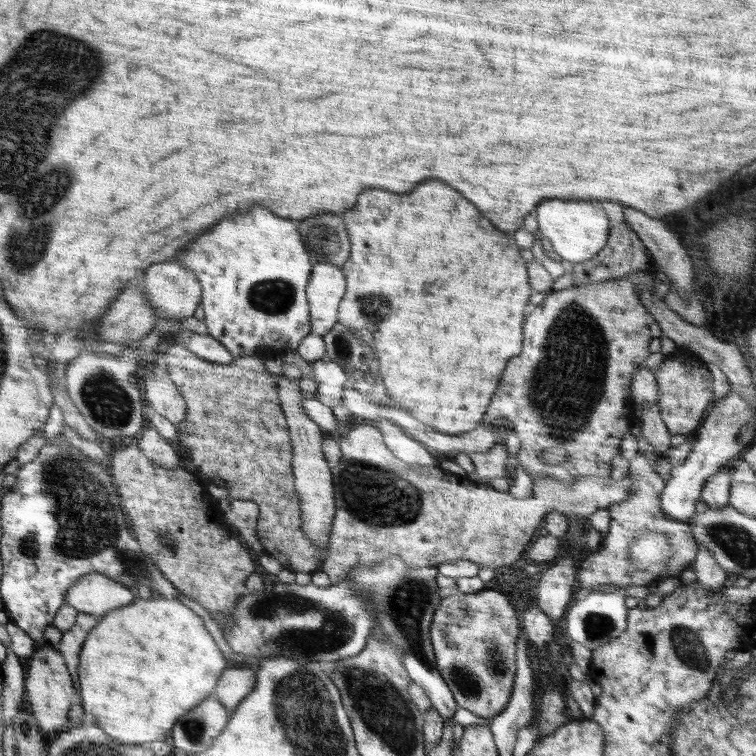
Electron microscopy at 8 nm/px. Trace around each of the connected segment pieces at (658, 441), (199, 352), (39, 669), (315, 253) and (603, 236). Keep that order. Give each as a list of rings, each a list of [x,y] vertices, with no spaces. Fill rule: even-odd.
[[[642,404],[640,407],[643,408],[640,419],[644,438],[654,446],[659,454],[667,455],[672,447],[671,435],[662,421],[659,407],[656,404]]]
[[[188,329],[179,332],[179,336],[184,340],[186,348],[196,354],[198,358],[218,364],[230,364],[234,362],[234,356],[230,351],[209,334],[193,333]]]
[[[53,646],[36,650],[31,655],[28,676],[25,677],[26,708],[39,722],[42,734],[60,732],[68,722],[68,711],[75,699],[74,681],[64,657]]]
[[[320,214],[300,221],[298,232],[304,240],[311,263],[342,266],[350,254],[350,240],[342,216]]]
[[[546,200],[534,210],[539,224],[538,235],[546,236],[552,243],[553,249],[564,261],[572,263],[584,262],[596,256],[608,240],[611,229],[606,211],[600,206],[601,202],[572,202],[572,200]]]

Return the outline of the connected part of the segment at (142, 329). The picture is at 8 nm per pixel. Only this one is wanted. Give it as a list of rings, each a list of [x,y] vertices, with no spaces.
[[[140,286],[124,290],[102,318],[97,341],[136,342],[149,334],[158,320],[157,312]]]

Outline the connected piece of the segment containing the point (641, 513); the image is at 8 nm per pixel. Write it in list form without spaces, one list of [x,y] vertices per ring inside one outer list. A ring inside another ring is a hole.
[[[642,453],[629,461],[628,476],[633,480],[628,497],[607,509],[611,518],[608,532],[602,536],[597,550],[578,563],[580,588],[593,589],[598,584],[613,584],[622,589],[631,585],[650,586],[668,577],[679,578],[695,560],[699,547],[693,530],[689,522],[661,513],[658,503],[665,483]]]

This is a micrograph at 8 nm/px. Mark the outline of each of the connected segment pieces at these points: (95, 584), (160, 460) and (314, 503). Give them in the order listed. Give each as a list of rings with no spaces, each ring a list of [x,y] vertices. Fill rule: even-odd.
[[[91,572],[86,576],[78,579],[78,582],[68,589],[65,596],[65,604],[73,606],[80,613],[95,615],[102,618],[111,610],[128,606],[134,601],[132,592],[119,582],[114,582],[111,578],[100,574],[99,572]]]
[[[145,422],[144,430],[138,436],[137,445],[154,464],[162,468],[176,468],[183,464],[170,443],[160,436],[150,422]]]
[[[282,375],[277,382],[277,394],[285,414],[289,435],[293,442],[293,475],[296,494],[300,499],[302,517],[302,530],[305,535],[320,549],[326,552],[329,544],[329,534],[332,521],[336,512],[333,476],[331,468],[325,461],[322,441],[325,433],[320,426],[308,417],[308,413],[302,406],[302,394],[298,380]]]

